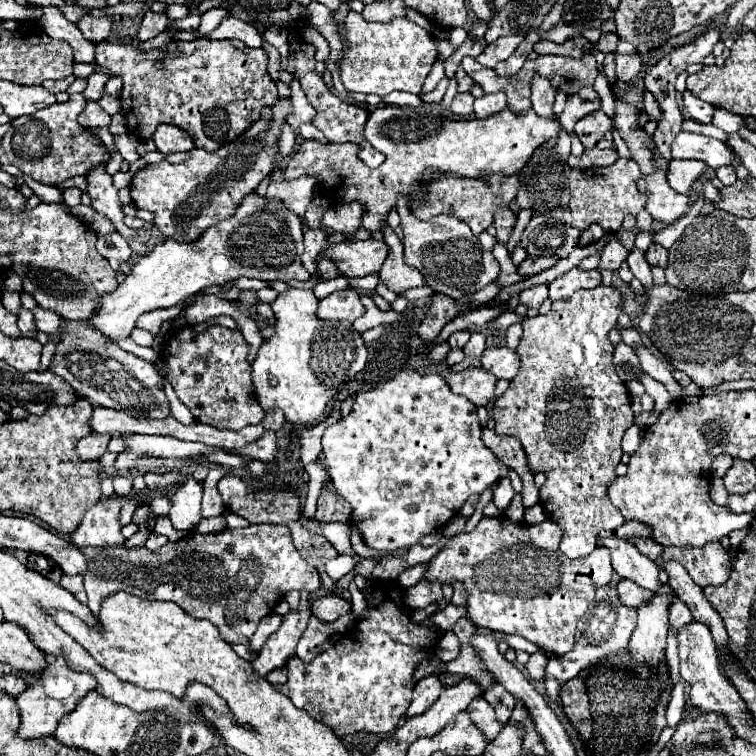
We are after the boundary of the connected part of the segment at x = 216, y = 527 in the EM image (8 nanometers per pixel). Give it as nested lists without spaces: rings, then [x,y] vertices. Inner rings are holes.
[[[218,515],[218,517],[208,517],[208,519],[202,519],[198,523],[198,533],[220,533],[226,529],[226,519],[224,515]]]

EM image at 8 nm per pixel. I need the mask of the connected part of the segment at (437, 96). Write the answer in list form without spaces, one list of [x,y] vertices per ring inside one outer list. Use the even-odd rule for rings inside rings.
[[[444,77],[440,81],[440,83],[437,85],[435,90],[433,90],[432,92],[430,92],[428,94],[420,96],[420,98],[424,102],[427,102],[427,103],[439,103],[442,100],[442,98],[447,90],[449,81],[450,81],[450,79],[448,79],[447,77]]]

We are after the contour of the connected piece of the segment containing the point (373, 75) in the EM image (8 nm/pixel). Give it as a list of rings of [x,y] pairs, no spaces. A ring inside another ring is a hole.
[[[350,11],[344,19],[344,37],[348,53],[342,59],[340,77],[348,91],[374,93],[380,97],[392,91],[408,91],[420,95],[432,63],[438,59],[432,33],[408,21],[406,17],[396,17],[388,23],[368,23],[360,13]]]

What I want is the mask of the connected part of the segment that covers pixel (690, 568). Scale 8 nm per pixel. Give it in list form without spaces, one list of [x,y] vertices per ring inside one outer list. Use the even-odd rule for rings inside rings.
[[[720,543],[704,545],[700,549],[664,549],[664,559],[678,561],[686,567],[692,581],[700,587],[722,585],[730,576],[732,563],[728,551]]]

